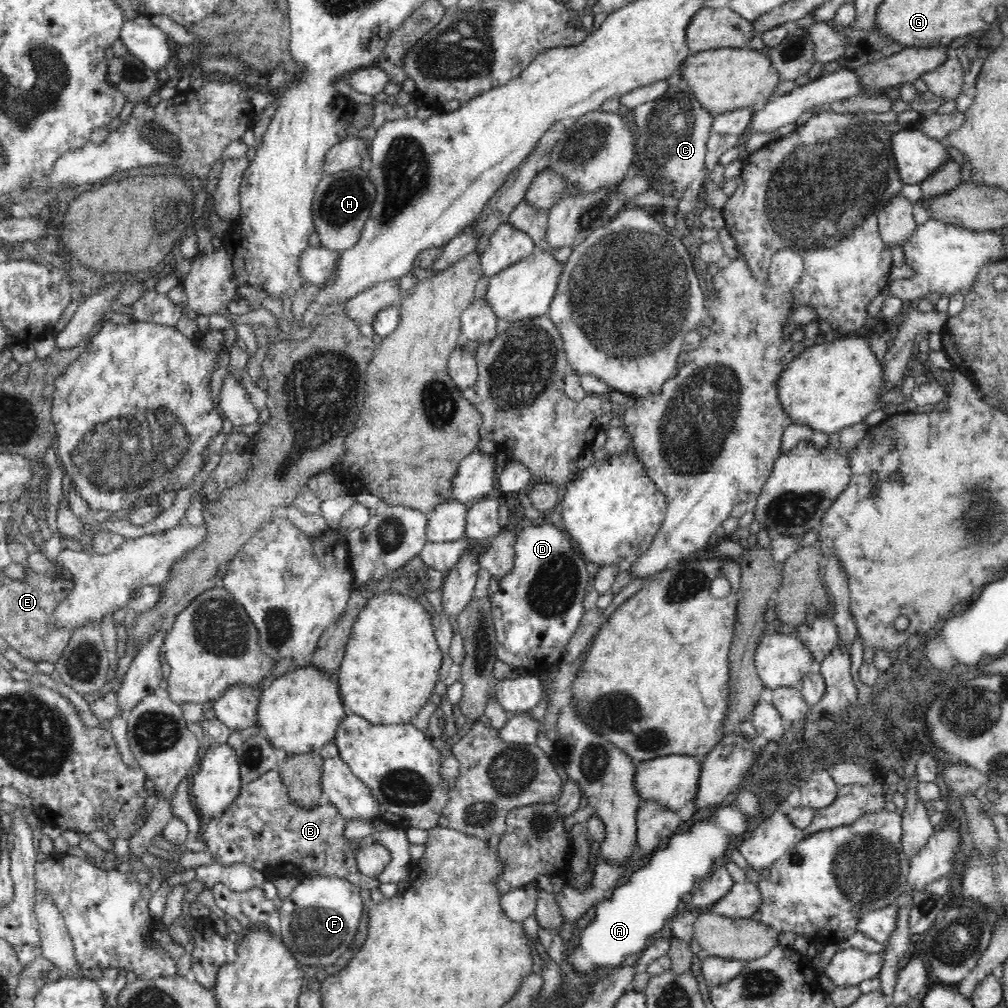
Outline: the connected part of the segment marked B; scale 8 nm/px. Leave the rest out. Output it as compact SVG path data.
M277 769L262 773L256 780L244 783L240 796L220 820L210 820L202 829L202 840L214 855L215 863L246 866L260 870L269 879L291 877L298 883L317 877L348 880L361 890L379 888L376 878L365 876L357 857L362 851L360 840L345 837L348 820L331 802L306 808L294 801Z

